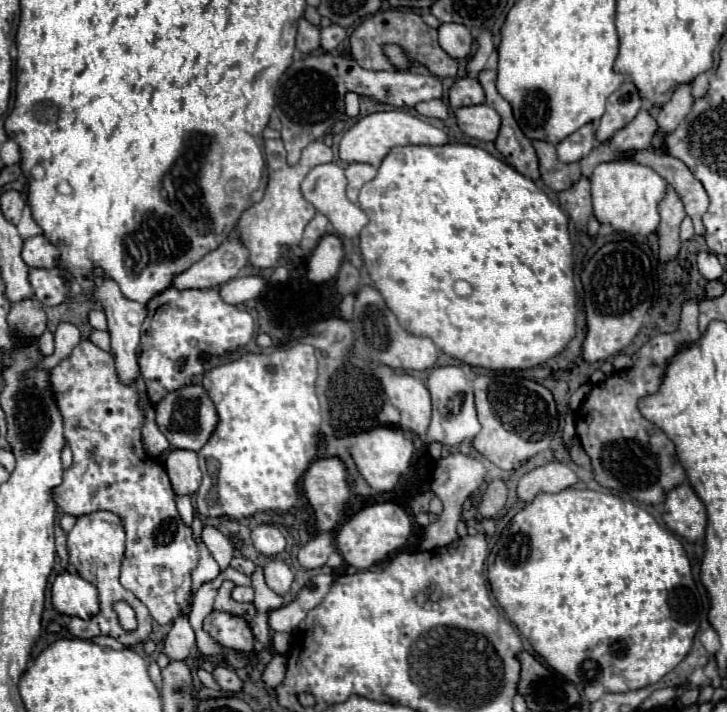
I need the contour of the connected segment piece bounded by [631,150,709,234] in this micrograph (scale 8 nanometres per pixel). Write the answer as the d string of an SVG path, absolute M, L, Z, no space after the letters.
M653 150L635 152L631 160L639 162L643 166L651 166L661 178L665 178L665 182L671 184L677 190L677 194L681 196L681 200L685 204L685 212L693 218L695 234L705 234L701 216L705 214L705 210L709 206L709 196L707 196L703 184L691 174L691 170L679 158L673 158L667 154L655 154Z

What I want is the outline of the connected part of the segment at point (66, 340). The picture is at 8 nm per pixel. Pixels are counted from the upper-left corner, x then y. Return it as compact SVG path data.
M67 322L59 324L59 328L57 328L57 332L55 332L55 352L53 352L51 356L43 358L43 360L37 364L37 368L41 368L41 370L51 370L51 368L55 368L63 358L67 358L67 356L71 354L71 350L79 344L79 340L81 340L79 330L77 330L73 324L67 324Z

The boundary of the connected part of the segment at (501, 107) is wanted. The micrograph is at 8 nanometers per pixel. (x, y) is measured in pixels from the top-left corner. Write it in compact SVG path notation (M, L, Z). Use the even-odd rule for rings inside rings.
M483 70L479 72L477 80L481 82L485 96L487 96L487 104L491 108L495 108L499 112L499 116L503 118L501 122L501 130L499 136L495 140L495 148L503 154L503 158L523 176L531 178L531 180L539 180L539 160L533 148L533 142L521 132L519 124L513 118L511 106L507 100L501 98L501 94L495 88L495 80L497 80L497 72L493 70Z

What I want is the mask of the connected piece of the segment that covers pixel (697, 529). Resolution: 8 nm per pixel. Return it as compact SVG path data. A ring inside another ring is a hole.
M681 484L667 494L663 522L669 530L679 534L681 538L687 538L689 542L705 536L707 512L689 484Z

